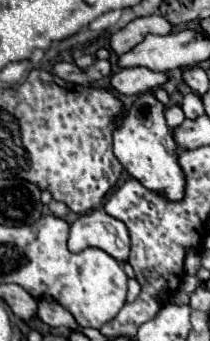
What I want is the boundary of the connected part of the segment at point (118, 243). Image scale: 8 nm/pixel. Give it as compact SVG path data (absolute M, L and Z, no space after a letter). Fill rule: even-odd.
M93 210L71 224L67 246L71 252L101 248L117 262L125 262L129 258L129 232L123 222L107 216L107 212Z

